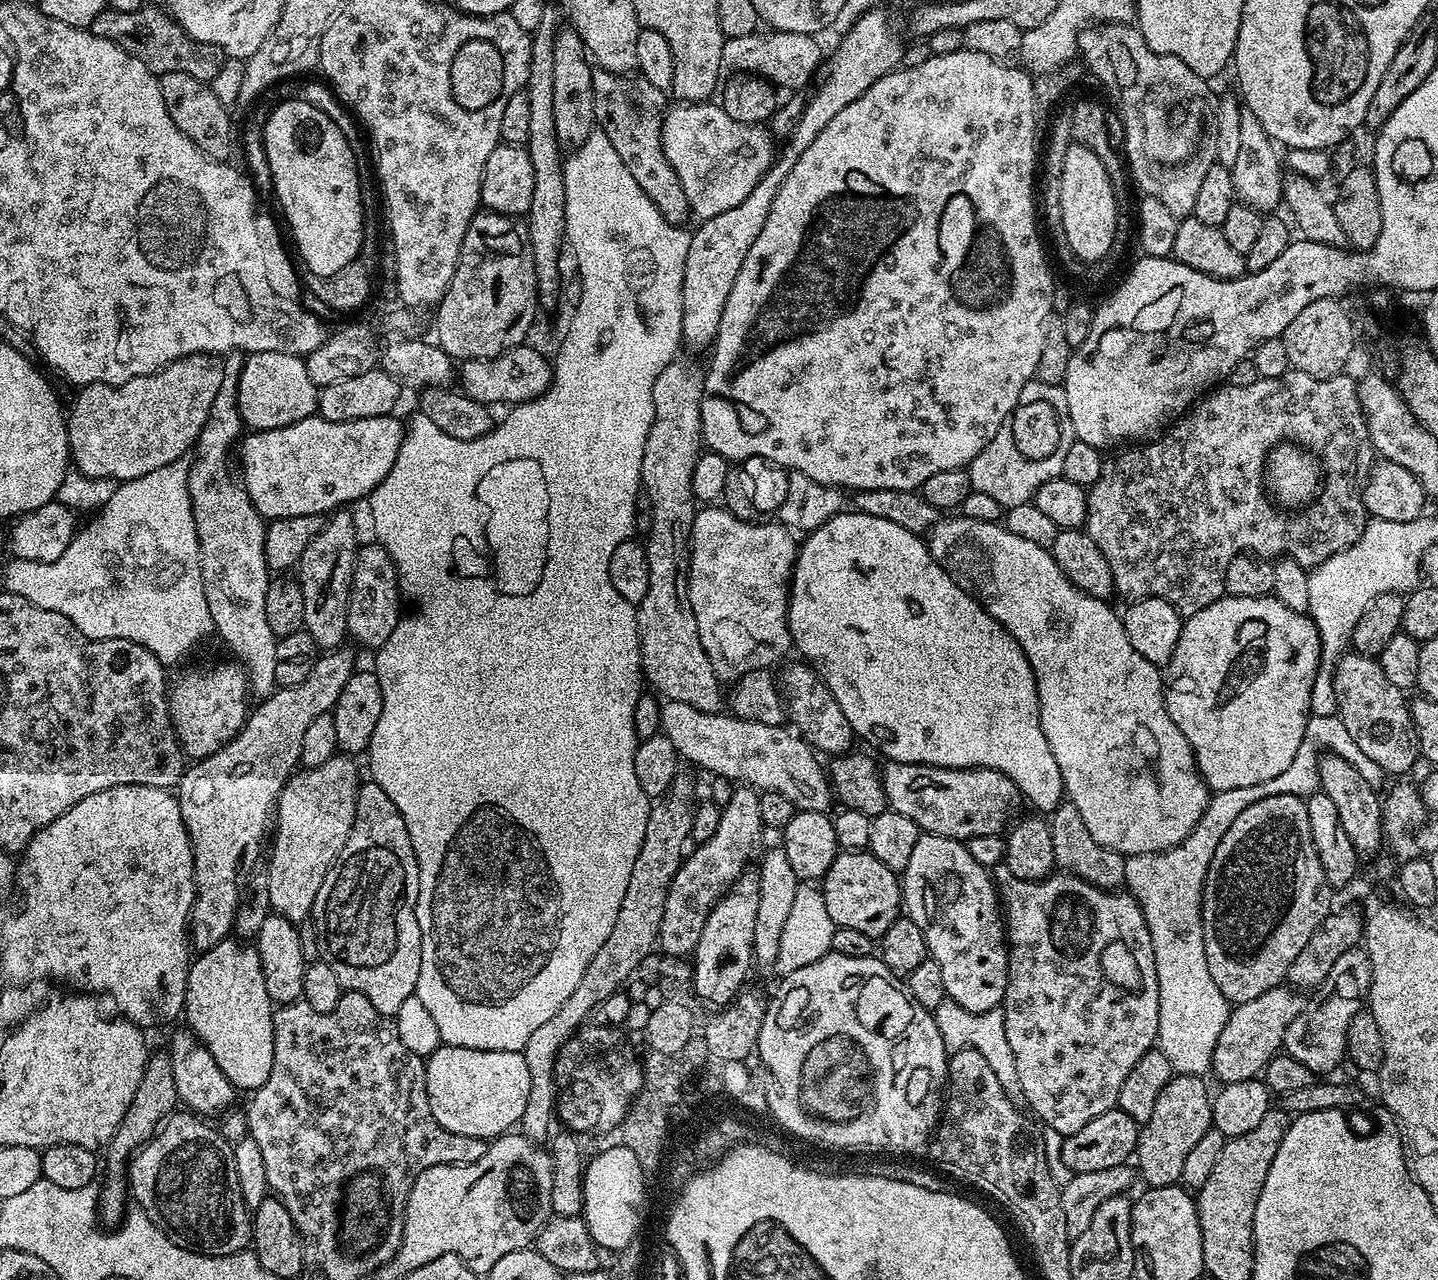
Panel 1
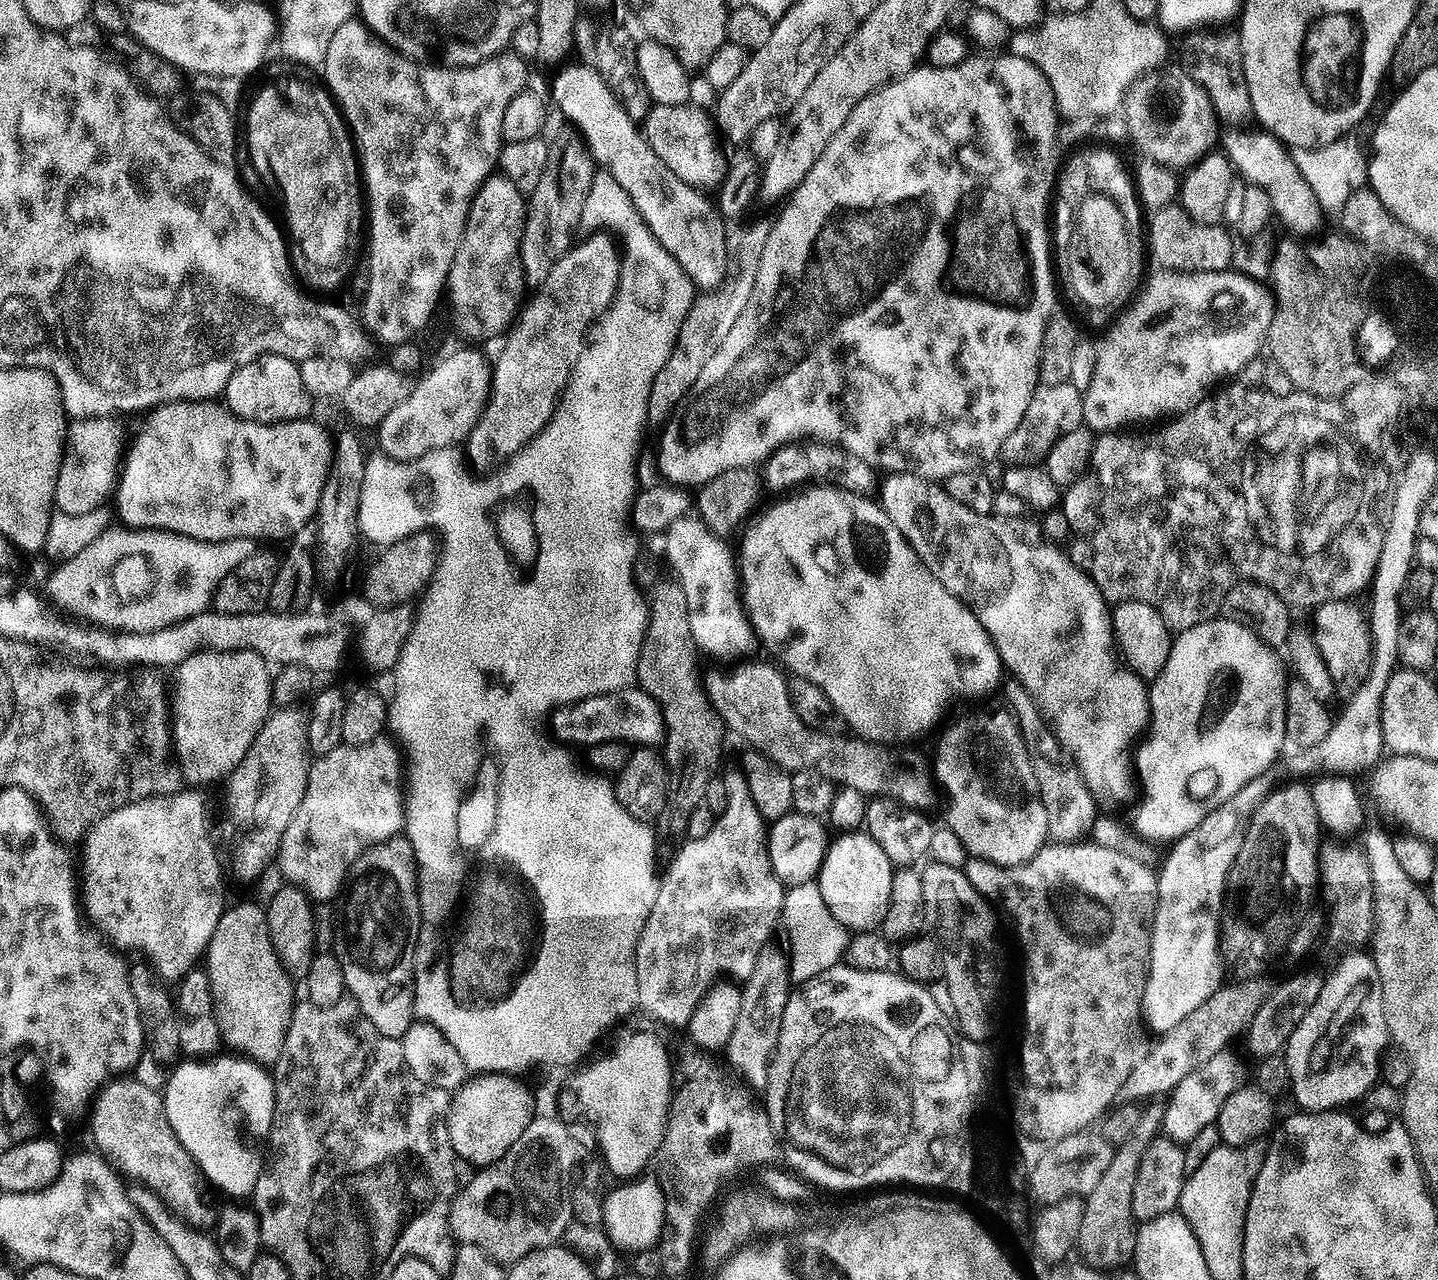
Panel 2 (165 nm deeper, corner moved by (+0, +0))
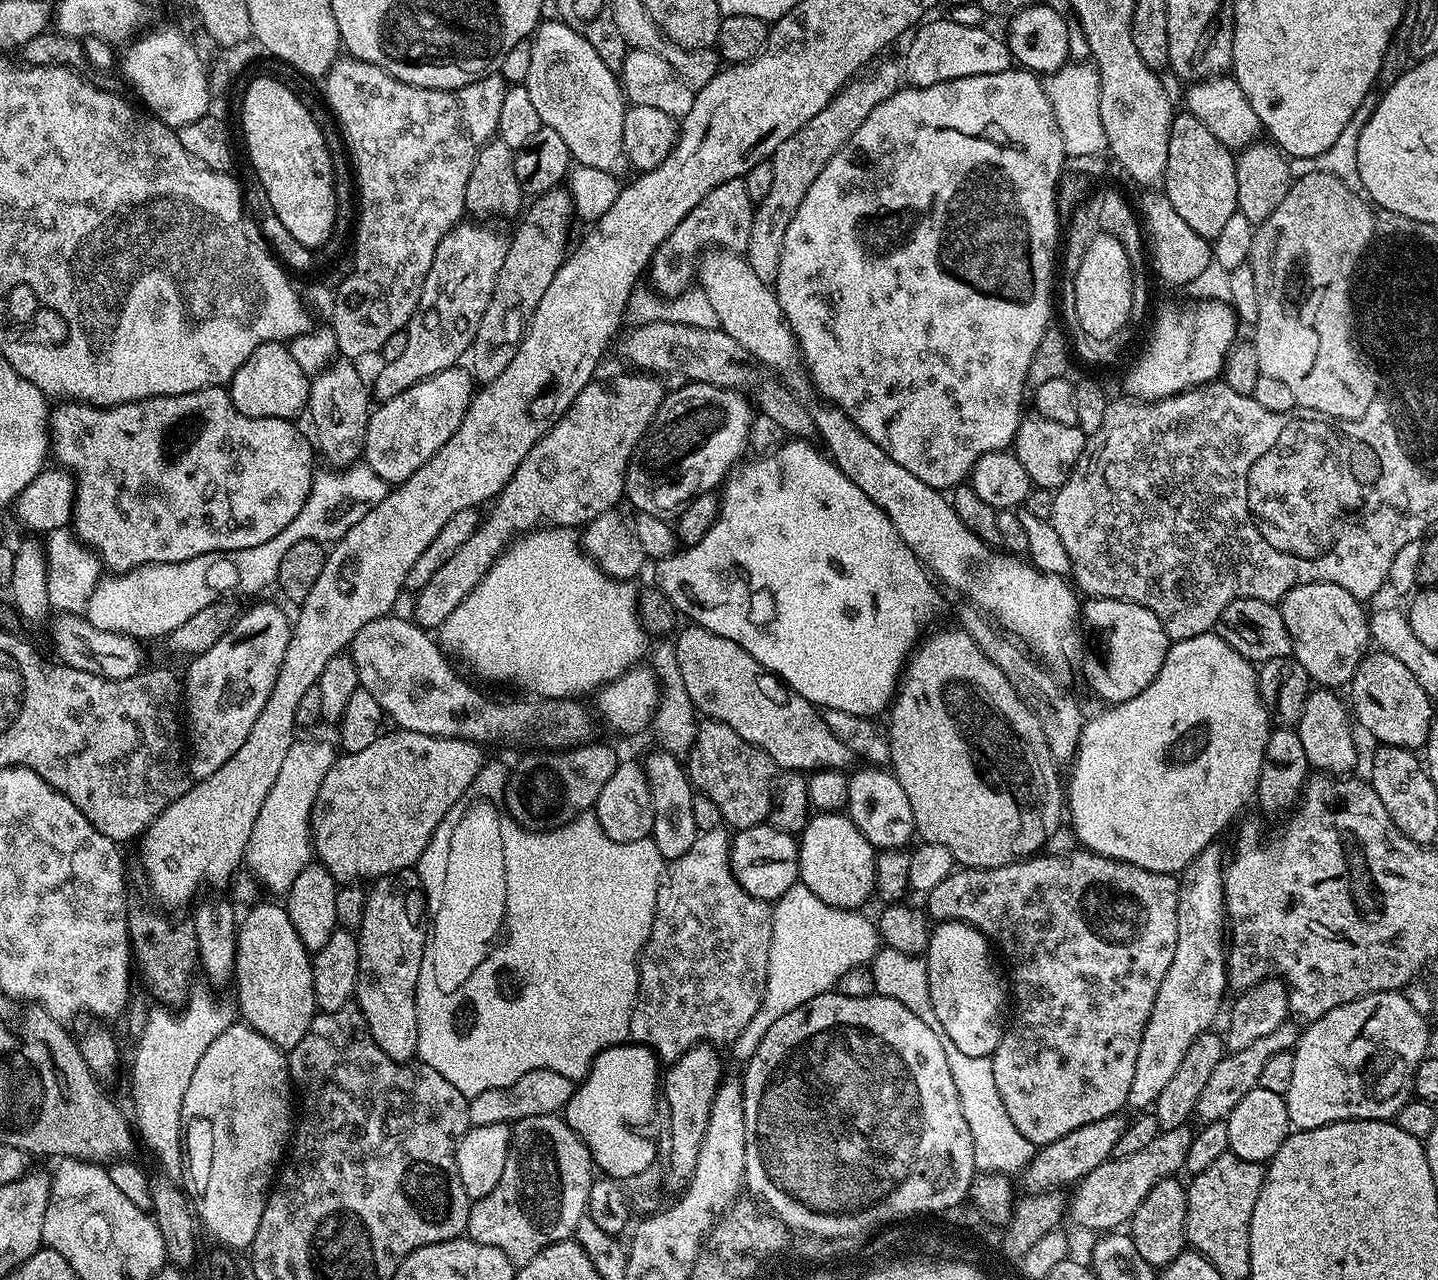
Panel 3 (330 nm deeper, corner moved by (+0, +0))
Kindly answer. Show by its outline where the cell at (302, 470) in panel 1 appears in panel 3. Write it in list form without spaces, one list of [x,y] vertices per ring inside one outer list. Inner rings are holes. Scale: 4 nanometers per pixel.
[[[224,386],[215,388],[203,388],[202,390],[194,390],[186,394],[178,394],[177,396],[151,396],[145,400],[135,400],[129,404],[115,404],[109,408],[98,408],[94,404],[82,404],[79,402],[60,402],[51,409],[48,417],[48,438],[50,441],[50,456],[53,461],[64,471],[72,474],[72,479],[76,481],[76,501],[72,507],[72,523],[75,537],[83,545],[94,550],[96,556],[99,557],[101,565],[109,573],[119,574],[129,572],[132,568],[137,568],[143,564],[177,564],[178,562],[186,562],[195,556],[202,554],[210,554],[211,552],[237,552],[238,550],[246,550],[250,546],[262,546],[262,542],[270,542],[270,538],[274,538],[274,534],[279,534],[281,530],[286,530],[286,526],[290,526],[290,522],[294,522],[294,518],[298,518],[298,510],[302,510],[302,506],[306,506],[306,498],[310,494],[310,486],[312,485],[312,477],[314,475],[314,467],[312,468],[312,452],[314,456],[314,444],[311,439],[308,440],[295,428],[292,420],[279,420],[278,418],[250,418],[246,414],[242,414],[232,404],[232,397],[229,389]]]

